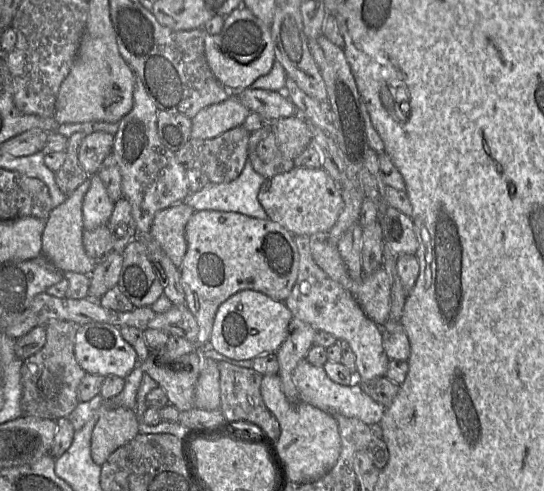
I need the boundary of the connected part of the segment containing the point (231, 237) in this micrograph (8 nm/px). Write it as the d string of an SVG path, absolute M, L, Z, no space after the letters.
M201 210L190 217L185 227L187 250L180 273L186 305L199 327L197 349L208 345L219 306L238 291L251 289L285 302L299 271L299 252L294 236L270 219L237 212Z

